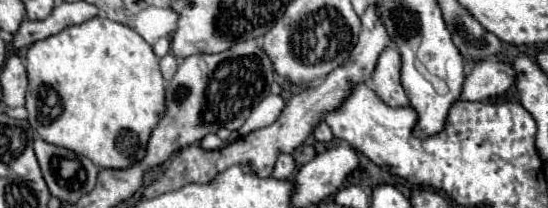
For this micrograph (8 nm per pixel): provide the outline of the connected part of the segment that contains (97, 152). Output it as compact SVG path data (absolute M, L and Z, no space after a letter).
M94 16L82 24L76 24L76 26L70 26L70 28L64 28L62 32L54 34L54 36L48 36L44 40L38 40L34 42L30 48L28 48L28 54L26 54L26 70L28 70L28 92L26 92L26 110L28 110L28 122L30 126L48 142L48 144L54 144L54 146L62 146L62 148L70 148L72 152L78 152L86 158L90 158L96 166L100 168L128 168L132 166L134 162L142 160L144 154L146 154L146 144L148 144L148 138L150 138L150 132L152 128L158 124L160 116L164 114L166 109L165 105L165 93L167 81L170 81L172 77L164 77L164 73L160 69L160 61L162 58L158 58L152 50L152 46L138 34L134 32L132 28L124 26L124 24L118 24L118 22L112 22L108 18L102 18L102 16Z

